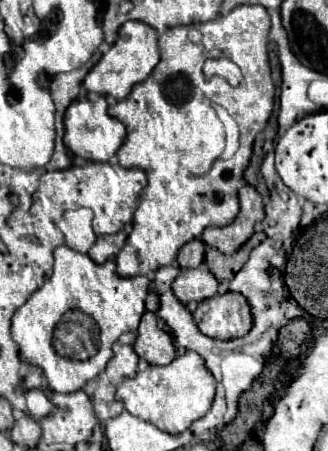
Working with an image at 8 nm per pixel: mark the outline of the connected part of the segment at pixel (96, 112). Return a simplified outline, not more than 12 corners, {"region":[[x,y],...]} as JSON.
{"region":[[105,96],[77,100],[65,114],[65,146],[109,162],[127,128]]}

